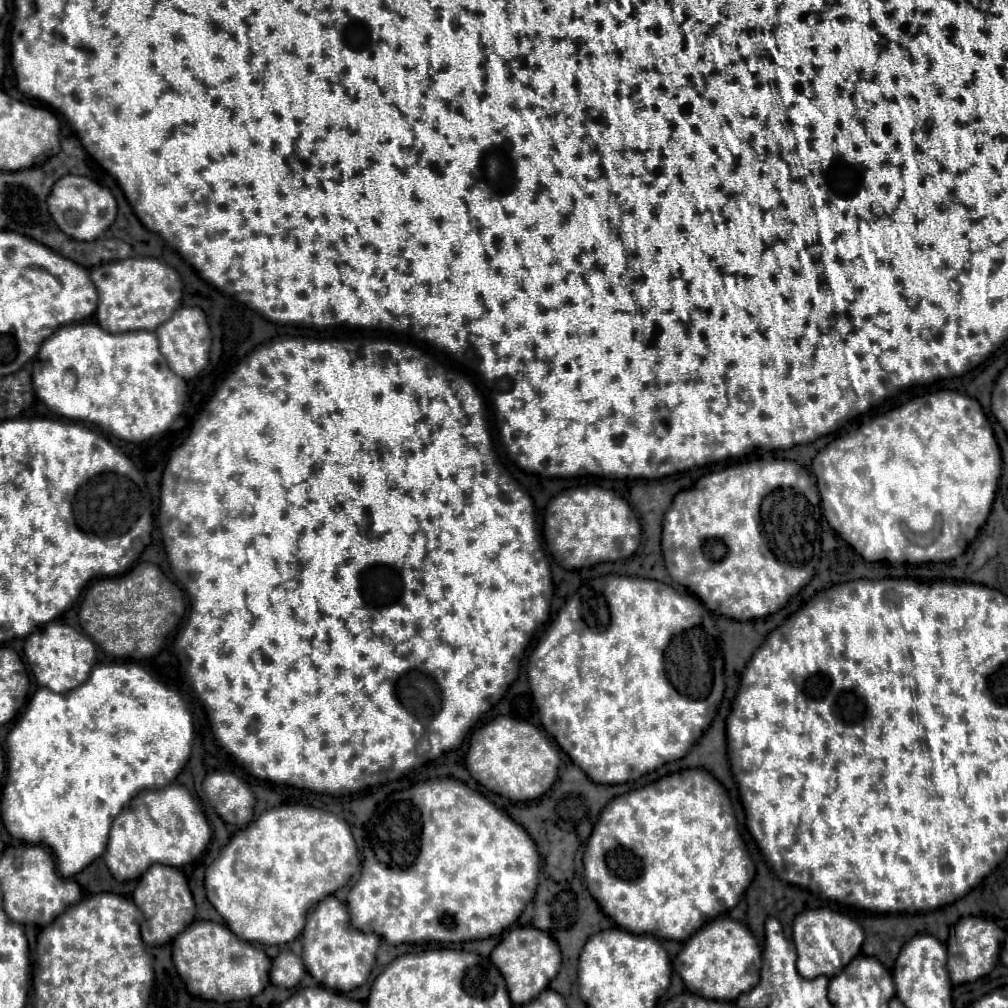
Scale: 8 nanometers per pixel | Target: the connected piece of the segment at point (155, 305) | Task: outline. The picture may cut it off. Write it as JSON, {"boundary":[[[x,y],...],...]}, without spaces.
{"boundary":[[[134,257],[124,259],[124,261],[114,261],[114,263],[104,263],[98,265],[90,271],[92,281],[98,291],[98,309],[96,309],[96,321],[104,331],[110,333],[124,333],[124,331],[136,331],[136,329],[146,329],[154,331],[160,323],[168,321],[172,313],[180,307],[182,301],[182,281],[176,269],[166,265],[164,261],[158,261],[154,257]]]}

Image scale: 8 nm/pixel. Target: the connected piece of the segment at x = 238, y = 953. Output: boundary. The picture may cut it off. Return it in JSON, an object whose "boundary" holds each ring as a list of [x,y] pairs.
{"boundary":[[[194,921],[172,943],[172,961],[186,989],[208,1001],[238,1001],[258,995],[268,985],[271,959],[248,941],[238,939],[226,925],[214,921]]]}

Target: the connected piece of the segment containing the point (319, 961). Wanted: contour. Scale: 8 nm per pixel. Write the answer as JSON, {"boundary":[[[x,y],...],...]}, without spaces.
{"boundary":[[[328,895],[316,909],[308,915],[304,933],[302,933],[304,953],[302,961],[308,969],[308,973],[326,989],[348,993],[356,987],[360,987],[376,961],[376,949],[380,943],[380,937],[376,933],[362,933],[352,927],[346,905],[340,903],[334,895]]]}

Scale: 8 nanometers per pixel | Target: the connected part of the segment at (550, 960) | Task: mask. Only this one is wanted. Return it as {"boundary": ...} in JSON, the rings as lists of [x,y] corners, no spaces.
{"boundary":[[[516,927],[512,929],[492,951],[490,961],[500,969],[506,979],[506,987],[510,991],[510,999],[514,1005],[524,1005],[532,1001],[540,991],[544,991],[550,979],[558,973],[562,957],[556,941],[536,927]]]}

